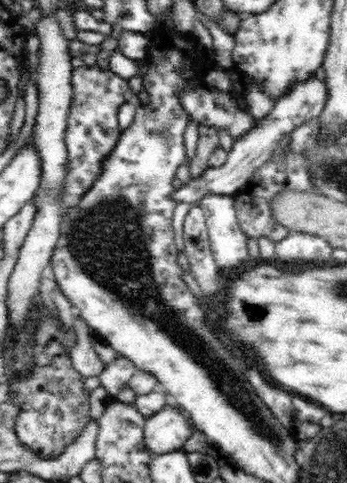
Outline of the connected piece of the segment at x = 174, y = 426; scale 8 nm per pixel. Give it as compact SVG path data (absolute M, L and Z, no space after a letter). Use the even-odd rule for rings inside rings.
M173 402L145 419L144 439L152 456L182 448L196 429L194 423Z

